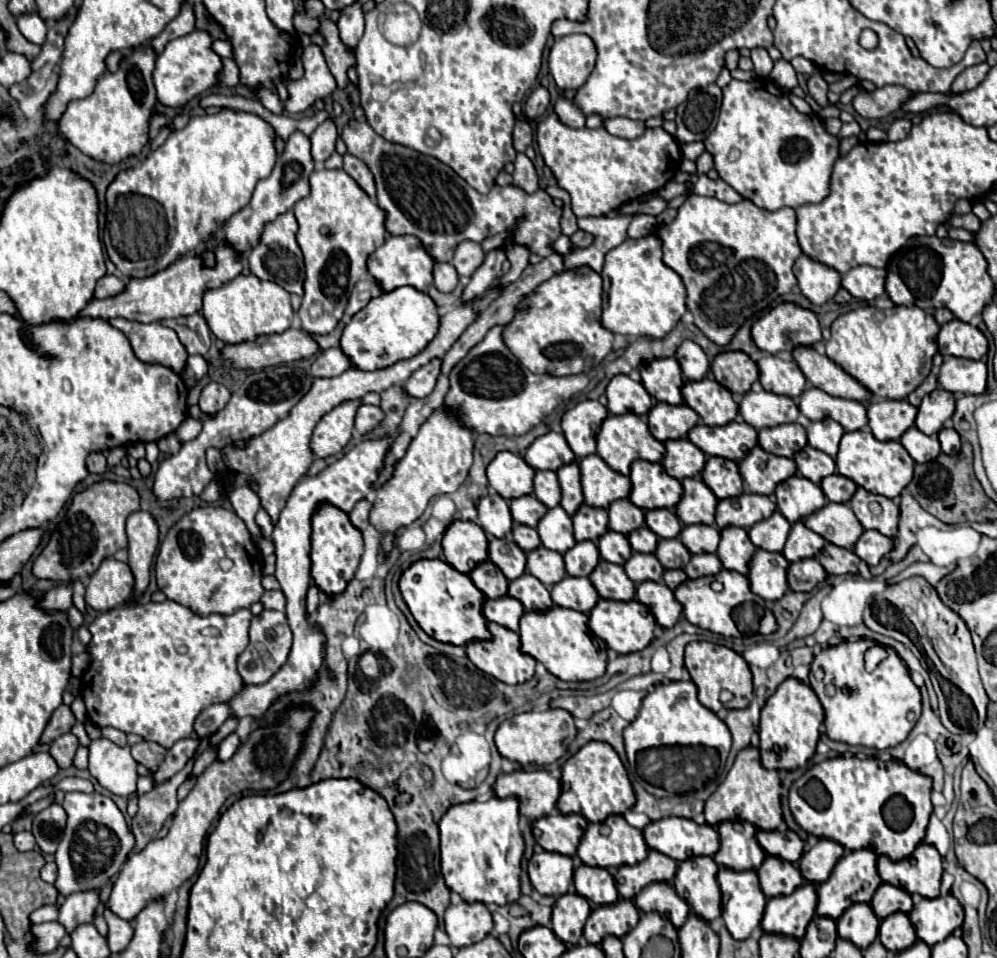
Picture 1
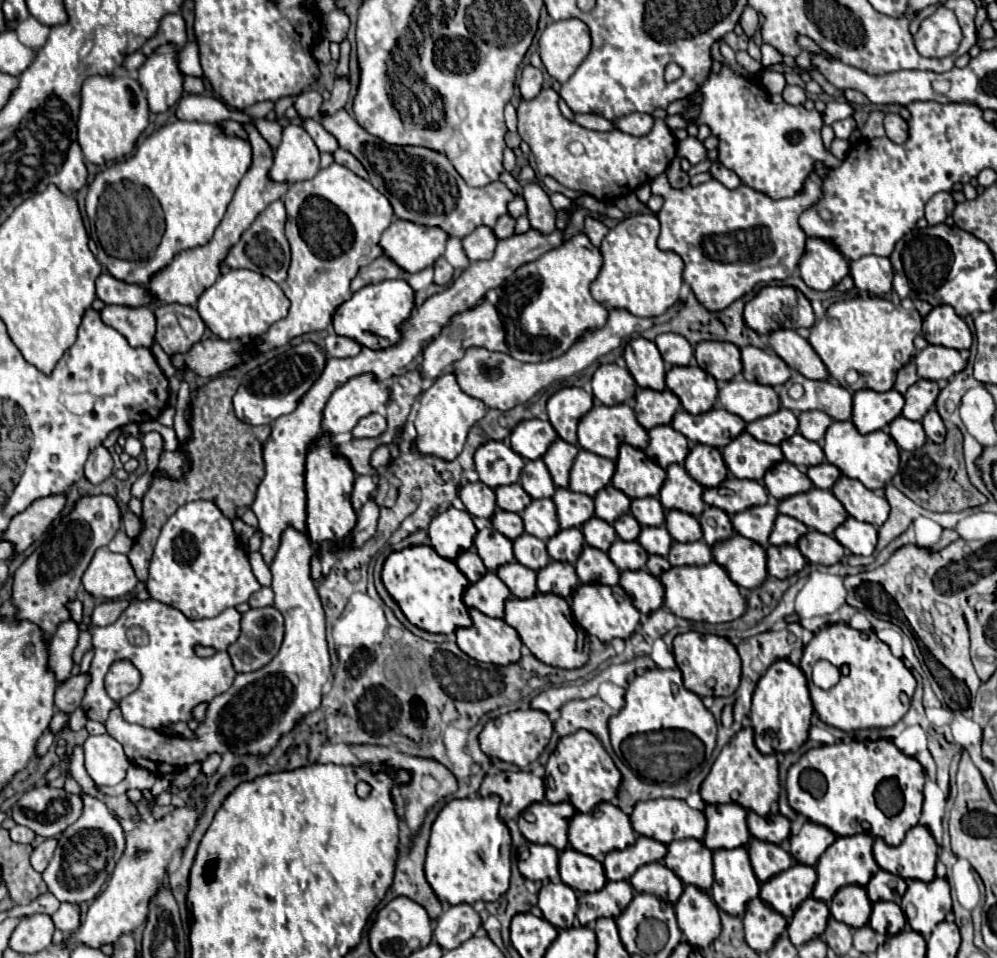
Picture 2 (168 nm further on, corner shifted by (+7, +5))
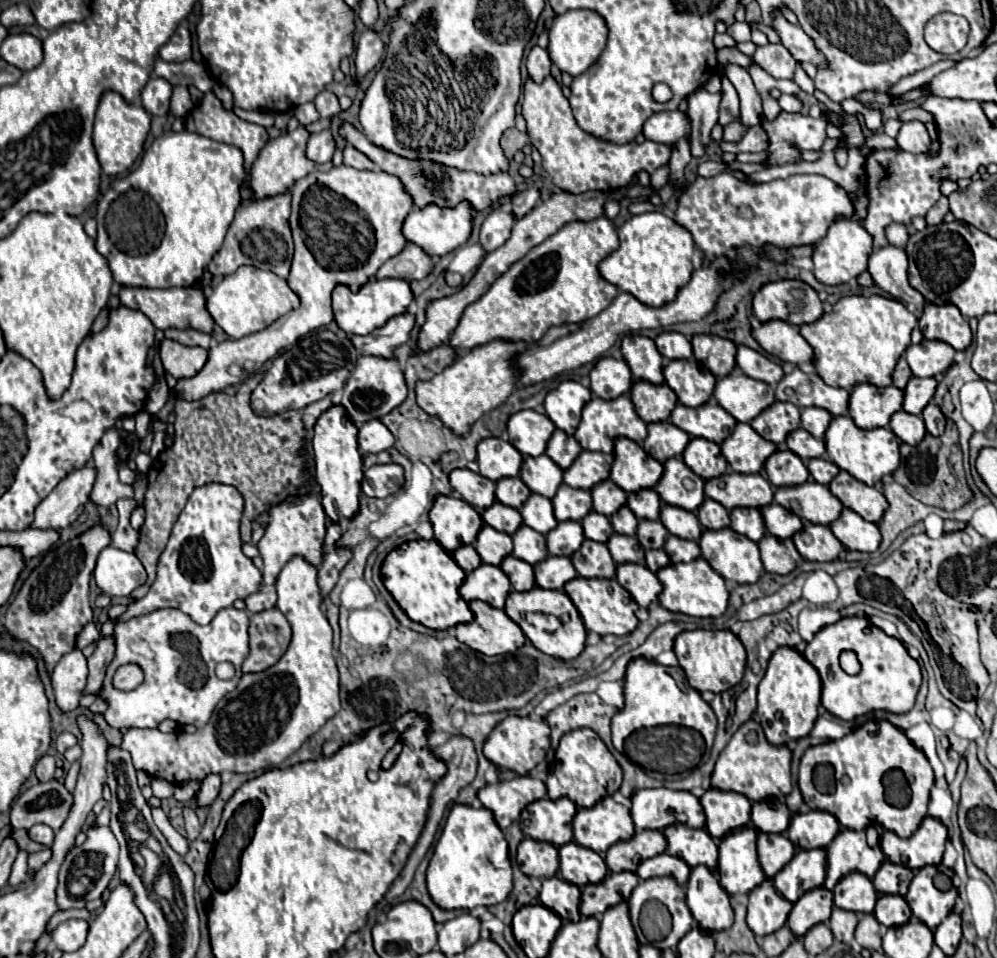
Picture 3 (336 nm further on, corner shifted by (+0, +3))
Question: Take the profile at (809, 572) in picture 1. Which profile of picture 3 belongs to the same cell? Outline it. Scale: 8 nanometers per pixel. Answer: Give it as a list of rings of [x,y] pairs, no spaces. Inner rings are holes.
[[[766,533],[760,539],[758,549],[760,549],[762,565],[768,573],[786,575],[796,567],[796,561],[800,559],[800,553],[796,551],[792,539],[778,539],[770,533]]]

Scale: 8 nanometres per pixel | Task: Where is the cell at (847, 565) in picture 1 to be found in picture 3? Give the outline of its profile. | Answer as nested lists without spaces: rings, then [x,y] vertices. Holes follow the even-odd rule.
[[[806,523],[802,531],[792,537],[792,541],[798,553],[808,561],[834,561],[844,553],[842,543],[826,525]]]

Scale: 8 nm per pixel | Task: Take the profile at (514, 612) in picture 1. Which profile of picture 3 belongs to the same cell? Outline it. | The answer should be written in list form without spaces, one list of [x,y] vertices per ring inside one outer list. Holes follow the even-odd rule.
[[[482,563],[474,571],[466,573],[464,583],[460,585],[458,591],[466,601],[480,599],[496,609],[502,609],[510,589],[512,589],[510,579],[504,575],[504,571],[500,571],[500,567]]]

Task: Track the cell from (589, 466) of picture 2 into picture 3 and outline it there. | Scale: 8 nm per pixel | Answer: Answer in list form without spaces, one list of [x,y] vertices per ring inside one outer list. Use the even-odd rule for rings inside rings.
[[[582,451],[574,463],[564,469],[564,483],[574,489],[592,489],[596,483],[608,479],[612,455],[600,451]]]

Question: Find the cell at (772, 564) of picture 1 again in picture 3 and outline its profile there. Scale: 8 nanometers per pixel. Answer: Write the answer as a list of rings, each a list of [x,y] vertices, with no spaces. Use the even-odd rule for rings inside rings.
[[[730,527],[718,531],[704,529],[698,545],[708,565],[724,579],[736,583],[756,583],[760,579],[762,563],[758,545]]]

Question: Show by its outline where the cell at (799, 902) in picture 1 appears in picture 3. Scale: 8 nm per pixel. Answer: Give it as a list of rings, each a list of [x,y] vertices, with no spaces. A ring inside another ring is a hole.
[[[798,851],[792,861],[774,877],[774,885],[788,901],[800,899],[804,891],[820,887],[826,877],[826,851]]]

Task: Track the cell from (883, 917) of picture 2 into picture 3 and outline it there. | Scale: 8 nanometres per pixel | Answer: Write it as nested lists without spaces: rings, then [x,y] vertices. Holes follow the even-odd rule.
[[[880,895],[876,901],[874,917],[886,927],[898,927],[912,919],[912,911],[902,895]]]

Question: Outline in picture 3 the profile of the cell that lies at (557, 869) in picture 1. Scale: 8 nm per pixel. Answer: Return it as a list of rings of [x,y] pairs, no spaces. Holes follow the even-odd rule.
[[[526,837],[518,845],[518,863],[520,869],[530,877],[538,877],[538,879],[552,877],[560,867],[558,849],[550,843],[542,843]]]

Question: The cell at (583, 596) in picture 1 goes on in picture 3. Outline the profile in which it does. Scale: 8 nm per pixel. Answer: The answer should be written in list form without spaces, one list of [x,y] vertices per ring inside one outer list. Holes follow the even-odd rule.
[[[548,555],[544,561],[534,565],[536,585],[542,589],[562,589],[566,581],[576,577],[576,569],[570,557],[554,557]]]

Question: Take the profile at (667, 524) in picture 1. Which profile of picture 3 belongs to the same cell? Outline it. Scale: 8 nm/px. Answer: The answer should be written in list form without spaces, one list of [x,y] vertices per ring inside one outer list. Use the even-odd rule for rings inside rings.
[[[640,489],[636,493],[628,493],[626,505],[632,509],[632,513],[638,519],[652,519],[652,521],[656,521],[658,515],[660,515],[662,501],[660,501],[660,497],[656,495],[654,489]]]

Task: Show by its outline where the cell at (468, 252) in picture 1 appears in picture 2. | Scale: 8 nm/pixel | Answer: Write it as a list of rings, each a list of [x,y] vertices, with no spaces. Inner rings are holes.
[[[477,227],[469,237],[463,237],[463,249],[469,261],[491,259],[497,247],[497,239],[489,227]]]

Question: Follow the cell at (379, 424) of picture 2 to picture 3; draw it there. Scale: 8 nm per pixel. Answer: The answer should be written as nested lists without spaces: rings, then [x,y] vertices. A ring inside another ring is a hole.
[[[378,419],[364,423],[358,431],[358,449],[362,455],[380,453],[394,447],[394,435]]]

